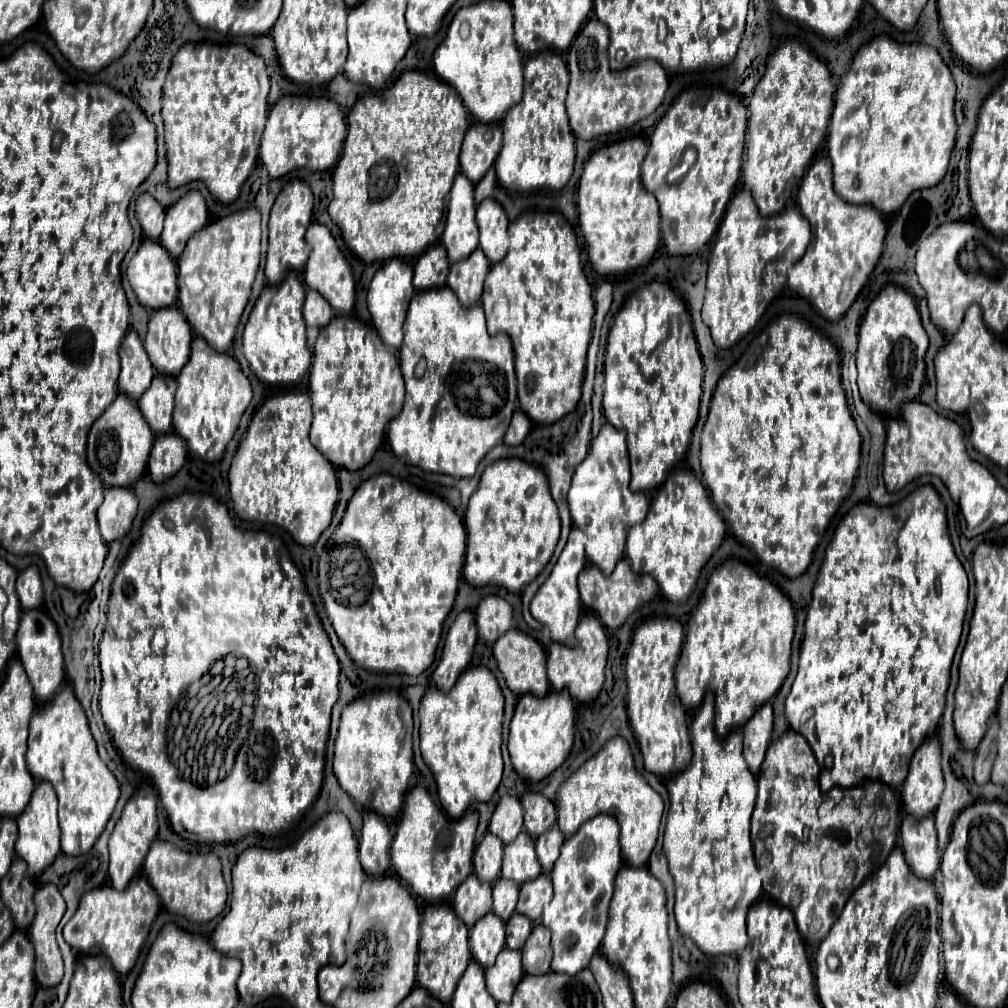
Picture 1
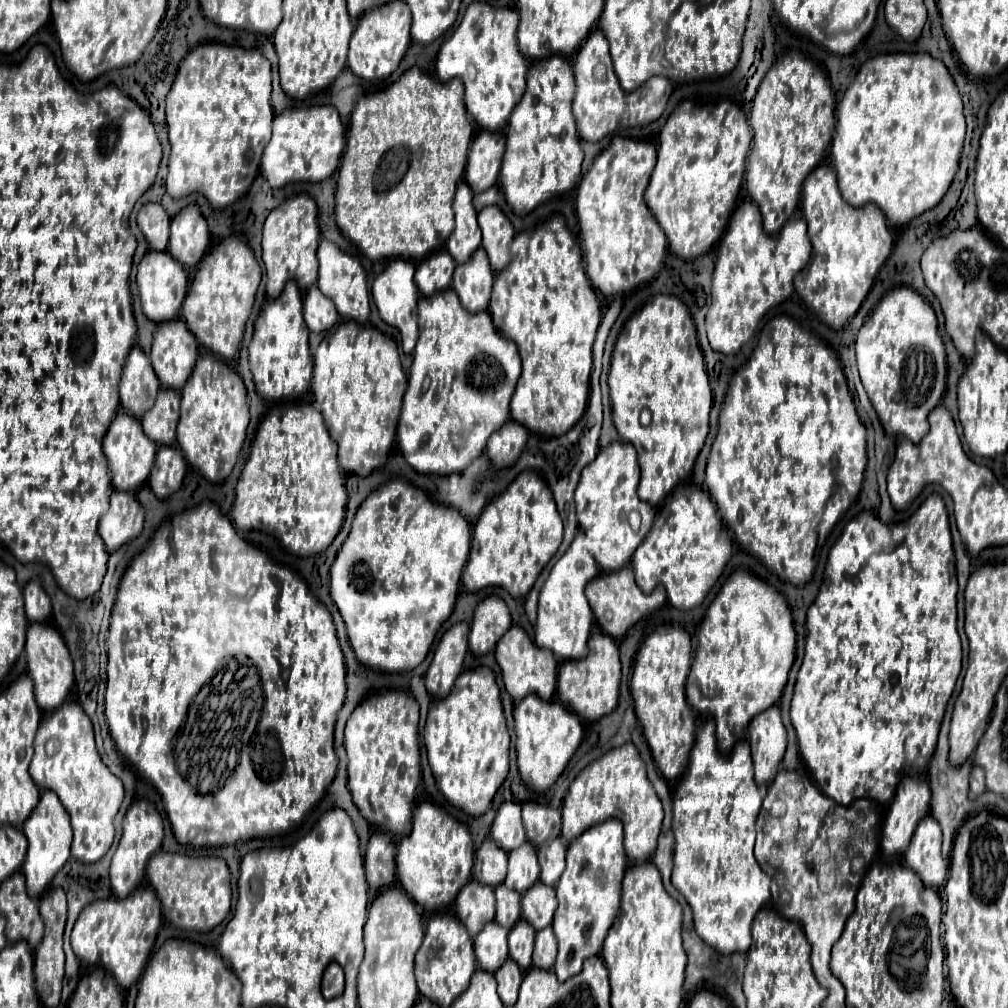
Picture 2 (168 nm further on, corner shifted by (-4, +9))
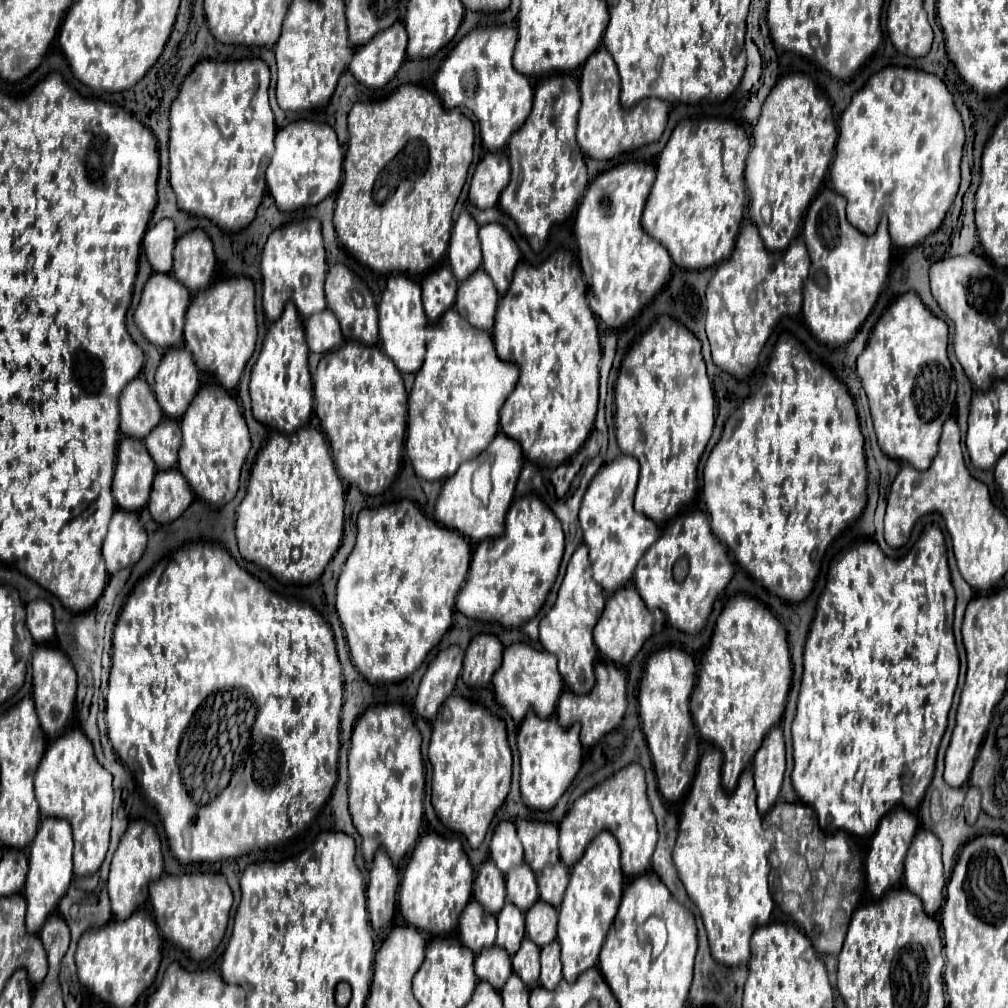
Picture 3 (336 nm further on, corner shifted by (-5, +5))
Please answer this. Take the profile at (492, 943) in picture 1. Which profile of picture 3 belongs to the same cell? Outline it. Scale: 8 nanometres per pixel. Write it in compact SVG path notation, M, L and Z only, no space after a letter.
M494 945L490 949L482 949L476 957L476 975L500 991L500 985L504 985L504 981L512 975L510 955L504 947Z

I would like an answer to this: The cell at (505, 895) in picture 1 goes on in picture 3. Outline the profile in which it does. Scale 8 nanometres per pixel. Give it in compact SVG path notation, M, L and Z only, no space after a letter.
M506 901L502 911L496 915L496 919L498 919L496 945L504 947L510 955L514 955L516 949L520 947L520 941L526 937L524 913L516 905Z

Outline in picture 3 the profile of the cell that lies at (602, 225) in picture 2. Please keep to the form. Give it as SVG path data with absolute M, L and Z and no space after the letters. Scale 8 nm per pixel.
M646 161L620 163L600 173L588 185L578 205L574 235L578 241L580 267L588 285L588 303L610 329L618 329L634 319L668 281L672 269L666 247L652 239L640 225L654 173L656 169Z

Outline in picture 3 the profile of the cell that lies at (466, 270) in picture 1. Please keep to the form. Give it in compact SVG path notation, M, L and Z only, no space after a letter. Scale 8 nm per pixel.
M476 269L468 279L464 279L456 293L456 311L474 327L492 331L494 313L498 303L498 291L484 269Z

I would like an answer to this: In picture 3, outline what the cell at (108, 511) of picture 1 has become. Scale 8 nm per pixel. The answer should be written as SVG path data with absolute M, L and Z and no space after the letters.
M116 509L102 543L102 555L108 573L116 573L124 567L134 565L146 549L146 531L132 511Z

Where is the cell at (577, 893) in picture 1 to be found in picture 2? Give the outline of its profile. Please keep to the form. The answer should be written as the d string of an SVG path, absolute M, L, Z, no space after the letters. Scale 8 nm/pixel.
M603 821L587 829L567 847L567 867L555 887L559 907L551 925L559 941L559 955L555 963L559 981L567 981L579 973L587 957L601 953L603 939L619 913L625 867L627 857L623 853L623 825L619 821Z

